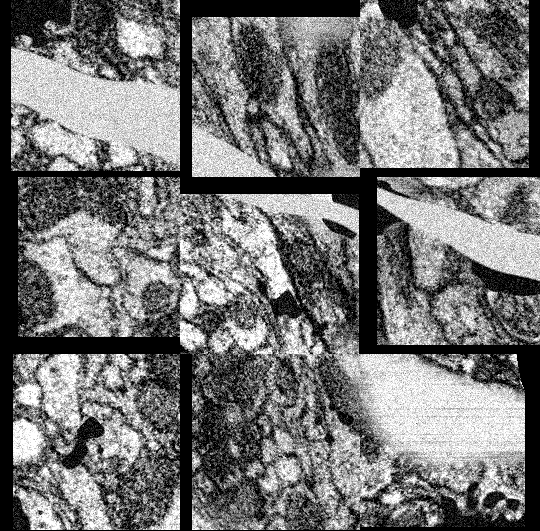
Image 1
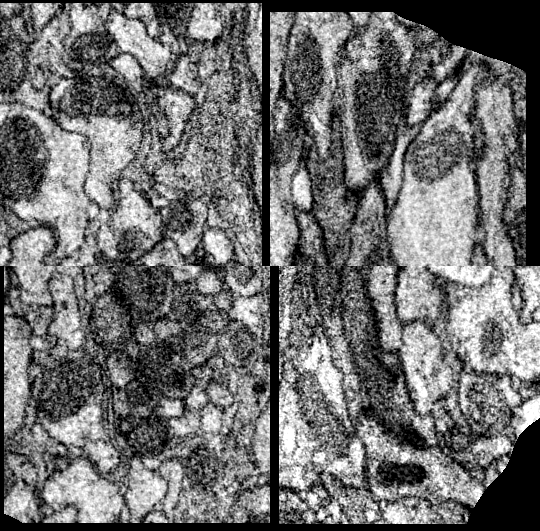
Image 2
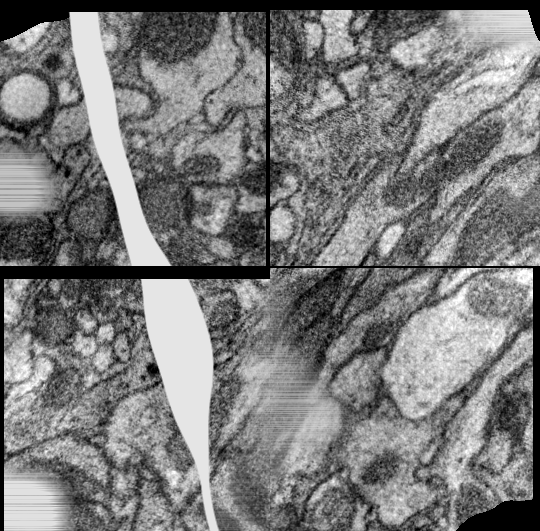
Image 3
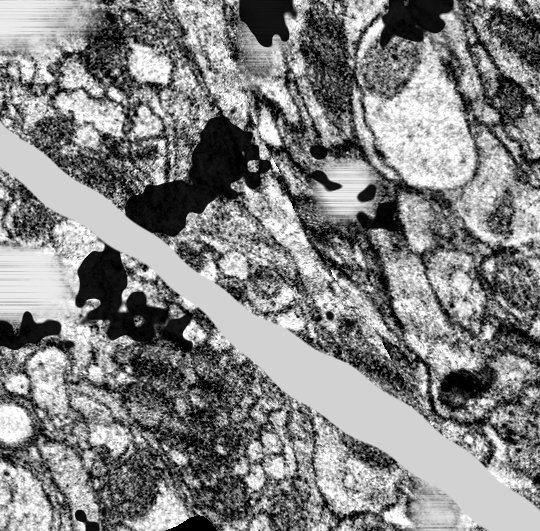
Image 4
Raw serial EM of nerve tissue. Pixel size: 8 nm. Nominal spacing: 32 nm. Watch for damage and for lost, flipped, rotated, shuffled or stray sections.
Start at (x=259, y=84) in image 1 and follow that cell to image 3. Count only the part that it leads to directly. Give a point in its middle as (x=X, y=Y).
(x=513, y=130)

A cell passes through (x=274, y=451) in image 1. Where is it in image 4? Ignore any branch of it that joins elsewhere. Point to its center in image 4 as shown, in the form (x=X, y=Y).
(x=255, y=453)

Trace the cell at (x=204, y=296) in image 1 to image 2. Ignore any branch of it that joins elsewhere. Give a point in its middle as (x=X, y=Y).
(x=216, y=244)

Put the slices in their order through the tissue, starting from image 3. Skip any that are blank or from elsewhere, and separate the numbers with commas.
3, 2, 4, 1

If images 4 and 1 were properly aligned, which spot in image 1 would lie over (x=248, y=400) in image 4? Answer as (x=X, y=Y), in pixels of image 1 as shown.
(x=260, y=394)

